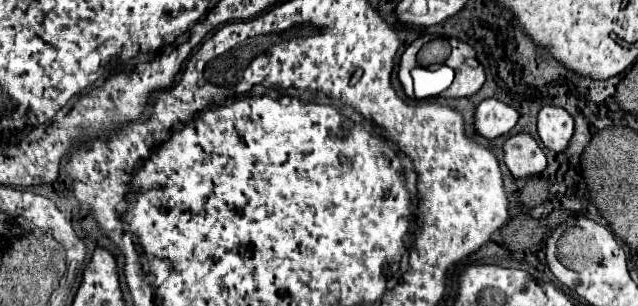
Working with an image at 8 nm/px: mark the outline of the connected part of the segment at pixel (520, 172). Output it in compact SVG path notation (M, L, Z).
M527 133L509 137L503 143L503 161L515 179L537 175L547 167L547 159L535 139Z

